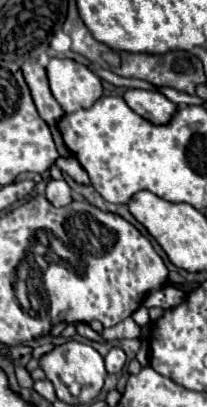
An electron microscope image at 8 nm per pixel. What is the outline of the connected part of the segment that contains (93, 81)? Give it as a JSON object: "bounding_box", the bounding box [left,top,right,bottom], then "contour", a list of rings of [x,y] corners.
{"bounding_box":[46,59,102,113],"contour":[[[50,59],[46,67],[50,91],[66,113],[90,107],[102,97],[102,81],[86,65],[74,59]]]}

